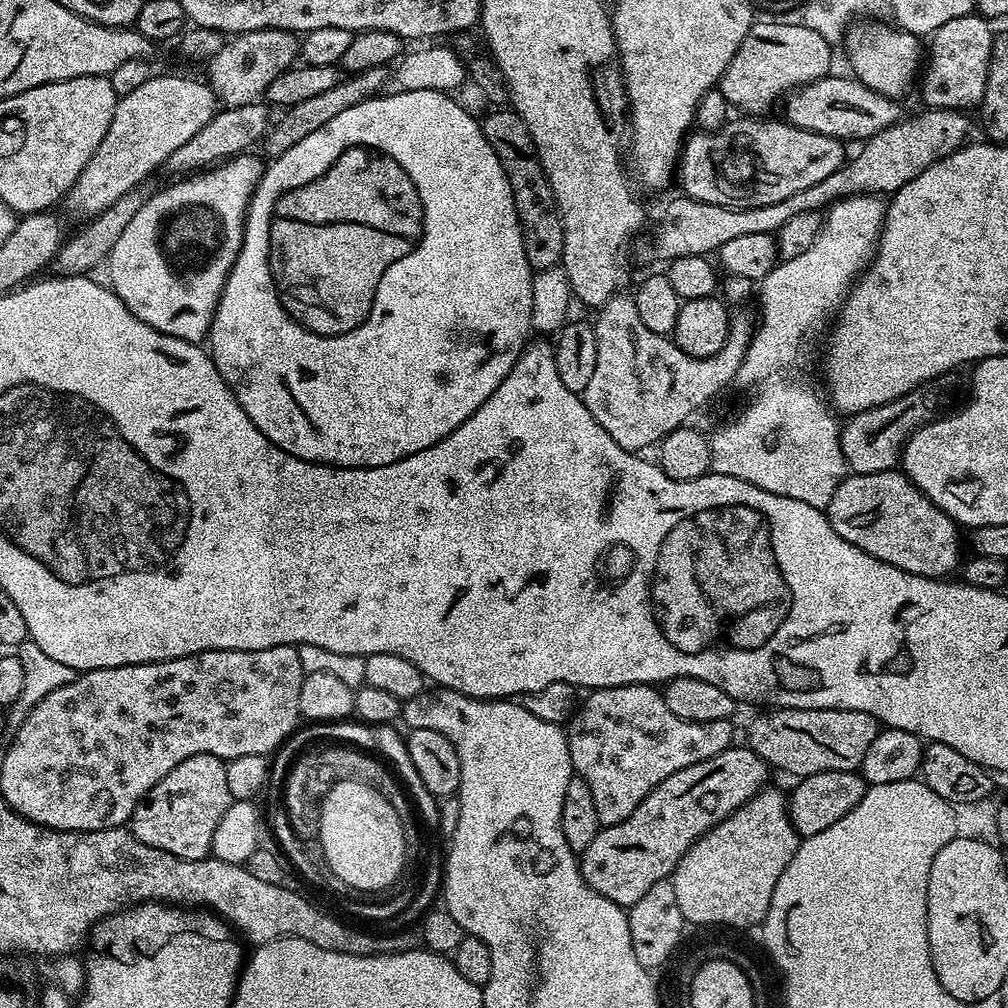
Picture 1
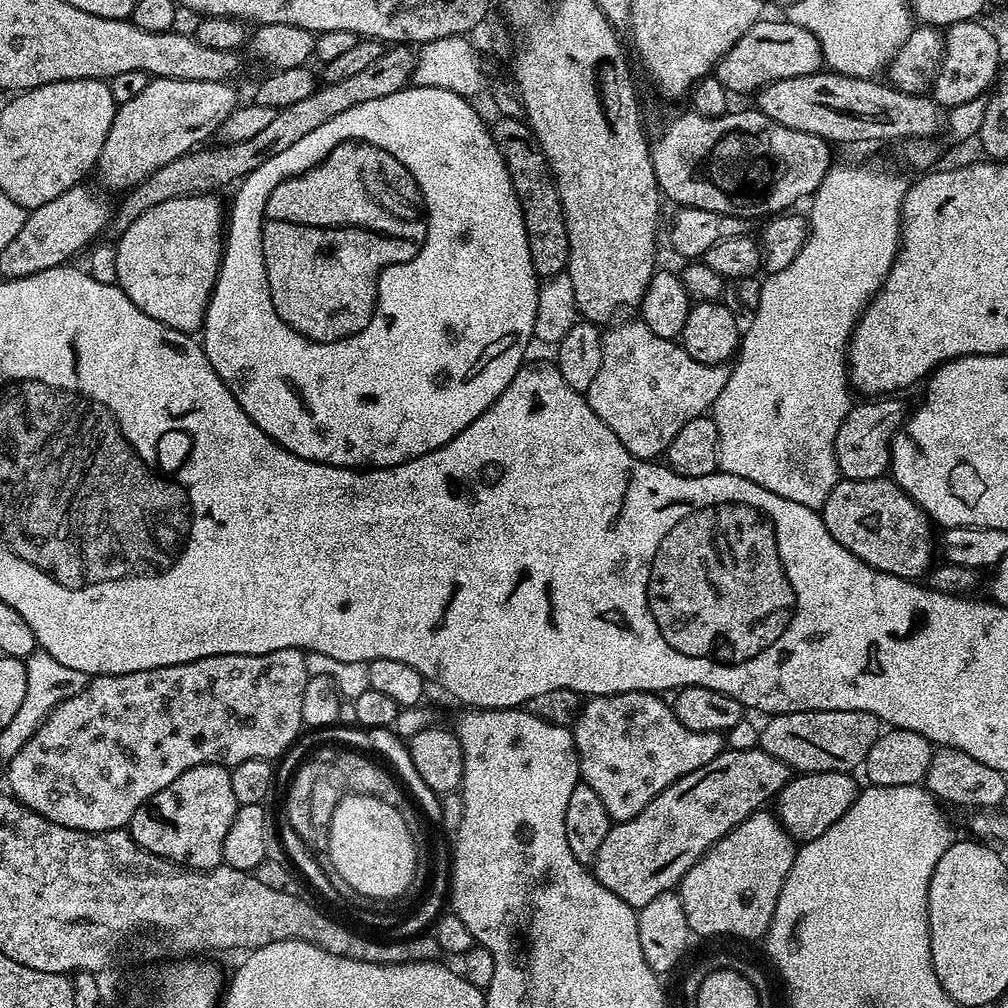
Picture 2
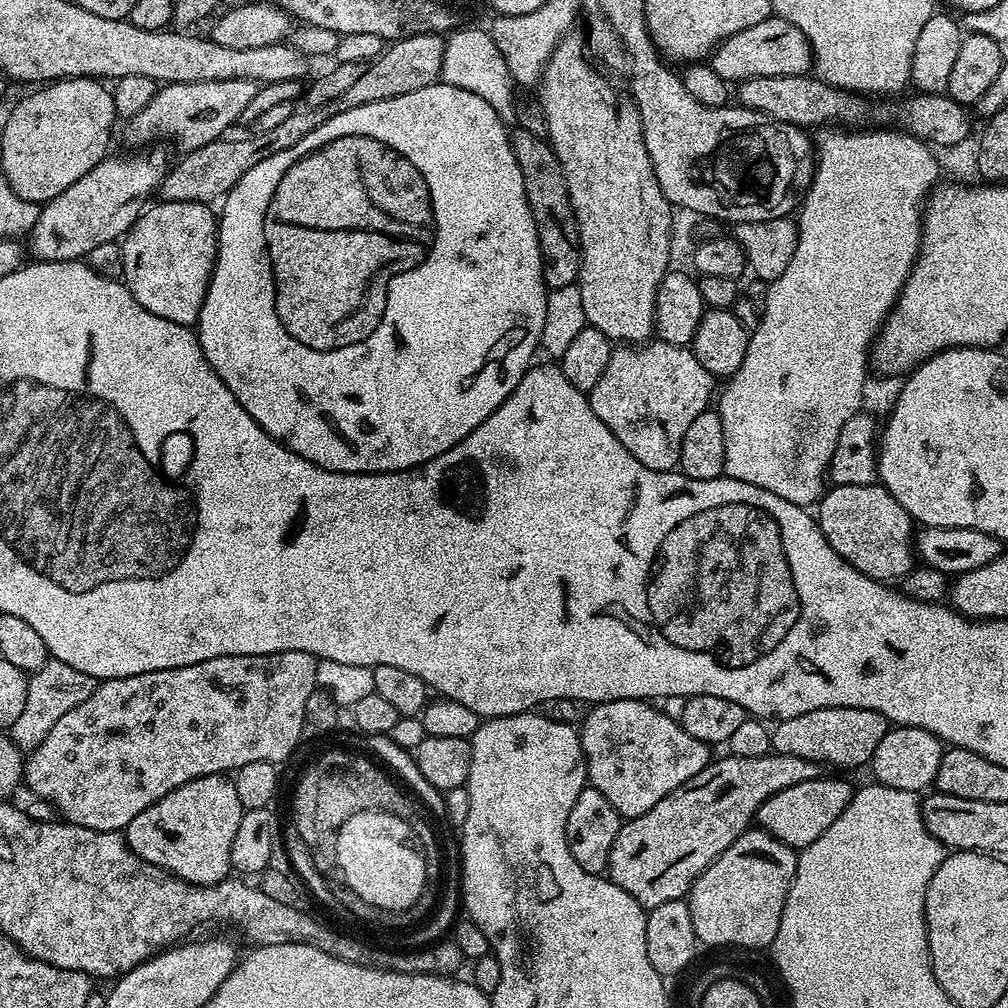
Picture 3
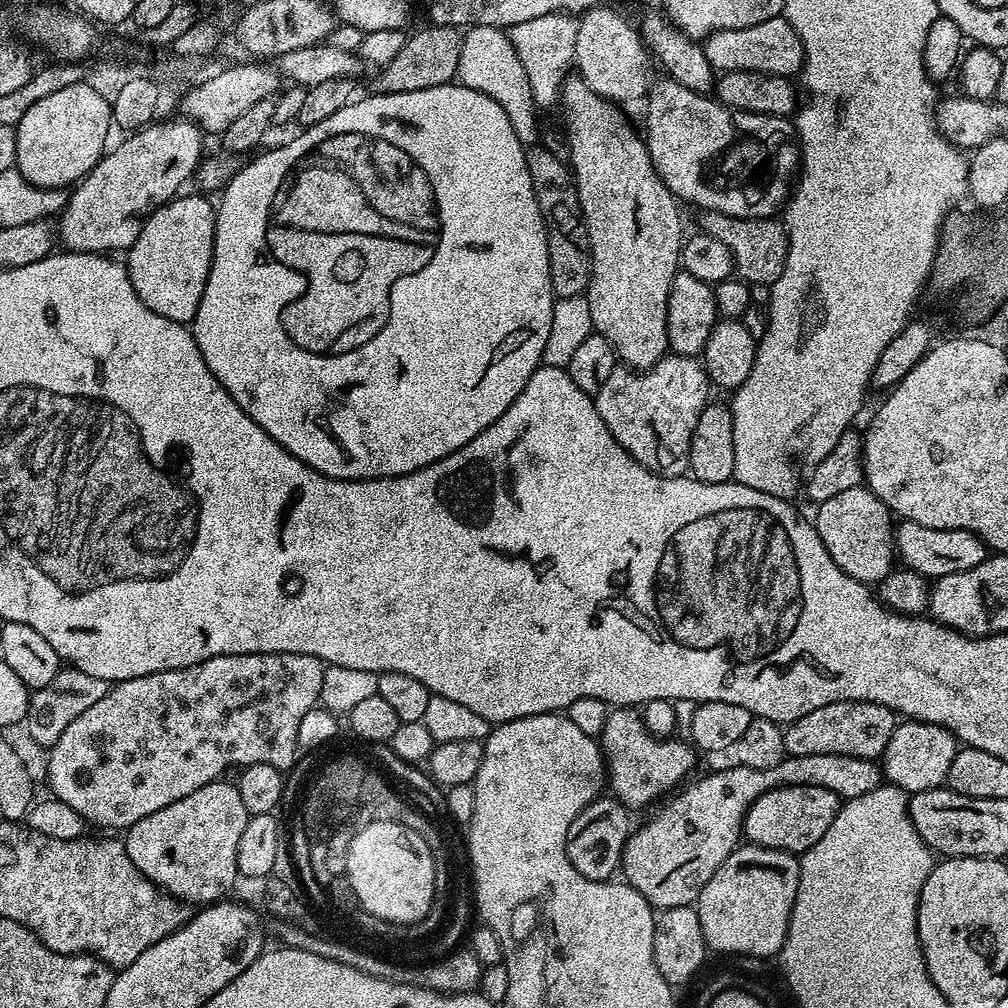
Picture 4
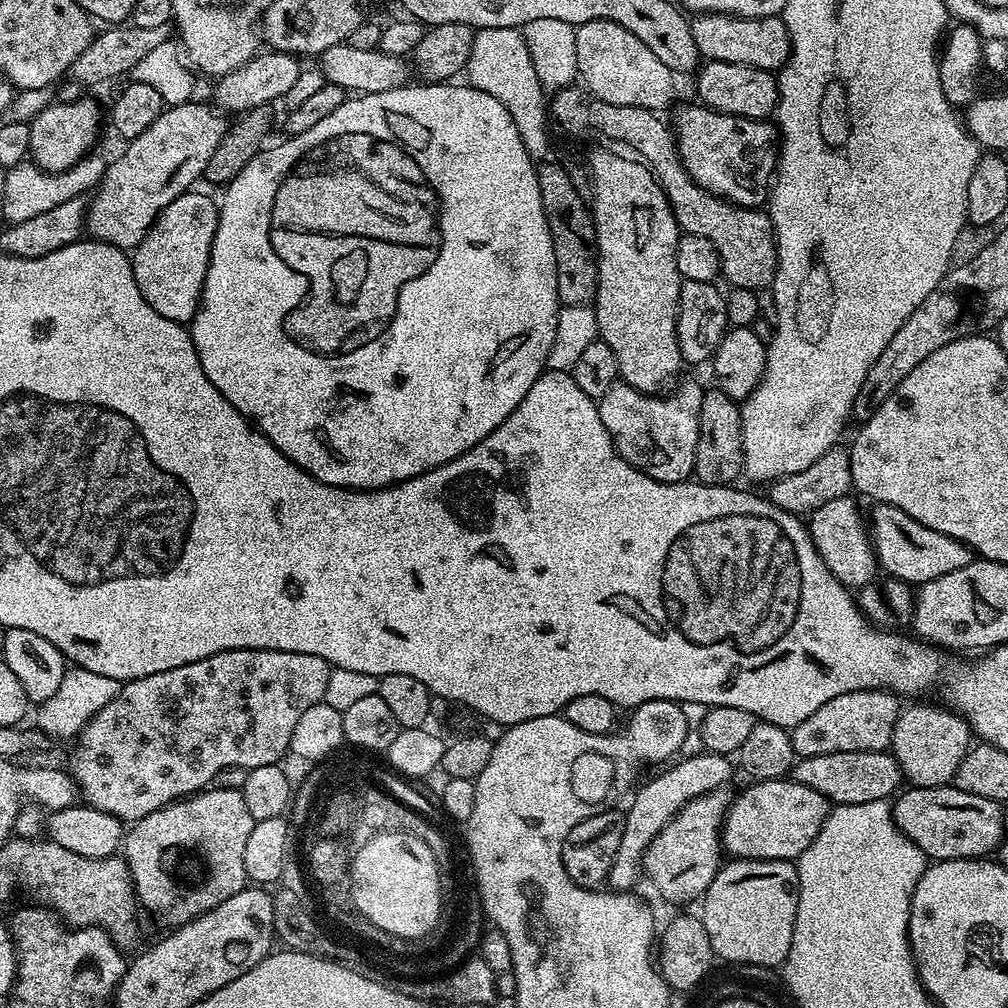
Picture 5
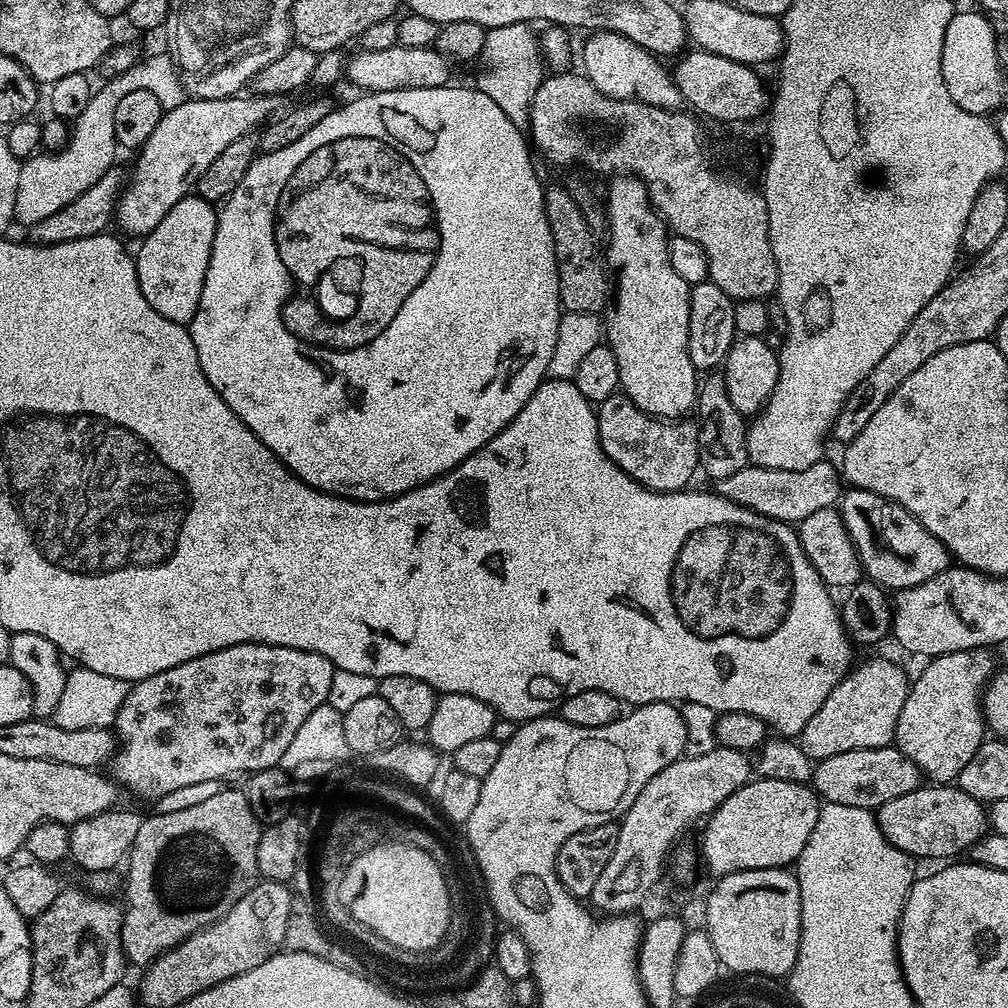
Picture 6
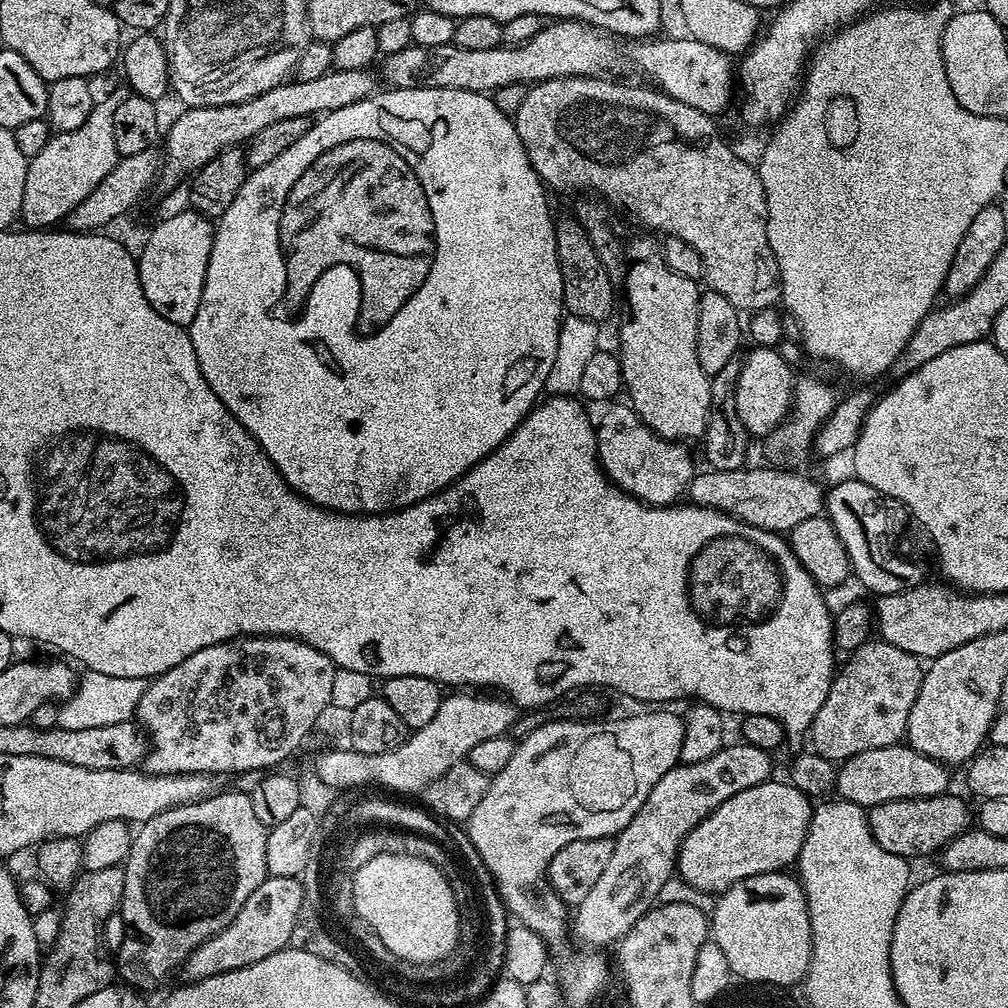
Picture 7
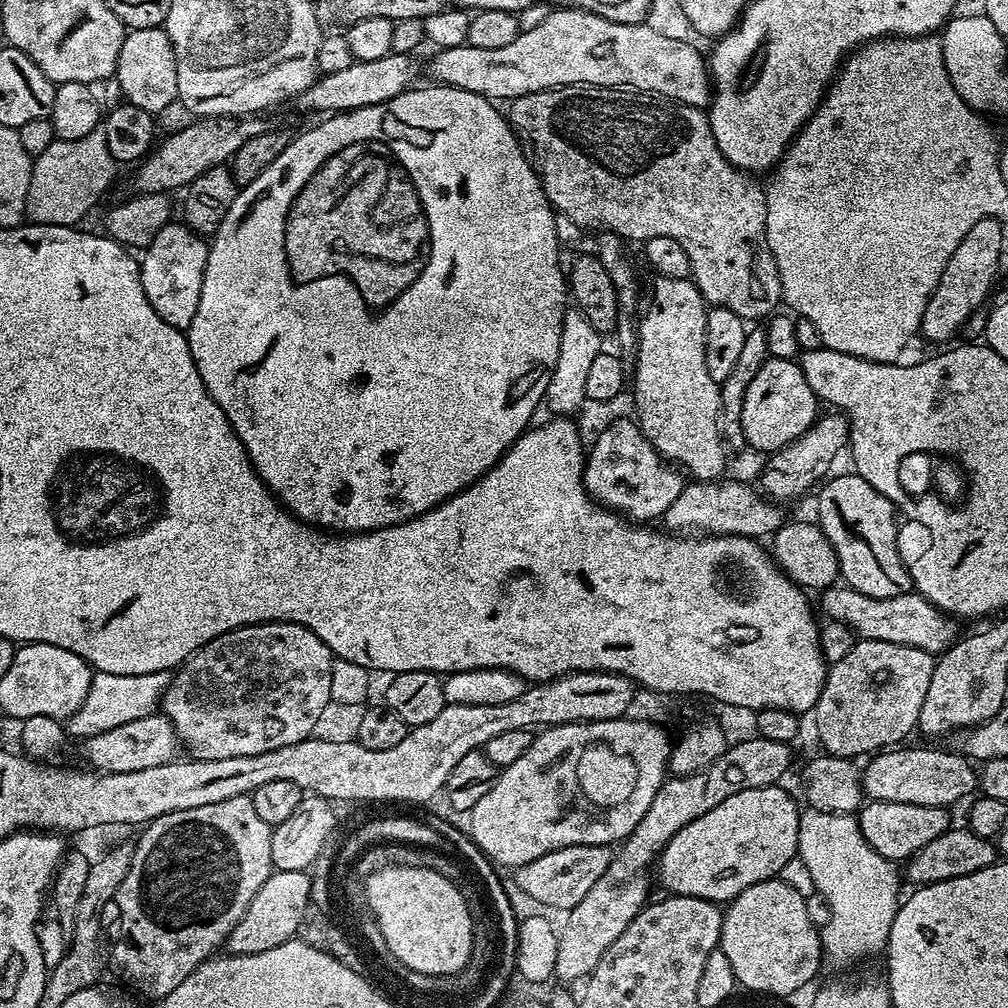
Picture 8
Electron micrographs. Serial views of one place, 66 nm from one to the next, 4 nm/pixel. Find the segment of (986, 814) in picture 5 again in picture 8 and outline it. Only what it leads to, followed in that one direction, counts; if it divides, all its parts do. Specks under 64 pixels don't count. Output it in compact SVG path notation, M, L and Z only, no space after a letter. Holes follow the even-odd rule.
M868 800L859 809L856 821L862 830L862 838L882 858L893 862L907 862L912 859L926 842L934 842L944 832L948 831L948 808L938 806L914 806L906 802L882 802L881 800ZM901 860L901 861L900 861Z

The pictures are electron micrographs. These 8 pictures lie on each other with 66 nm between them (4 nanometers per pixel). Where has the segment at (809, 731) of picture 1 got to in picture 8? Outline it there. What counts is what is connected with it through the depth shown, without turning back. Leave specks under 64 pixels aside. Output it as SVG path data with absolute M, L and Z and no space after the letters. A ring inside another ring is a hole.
M857 639L850 654L842 662L827 669L822 694L814 709L816 736L821 749L831 756L867 757L893 746L900 746L913 731L917 731L922 714L922 702L926 702L926 690L930 690L930 674L934 674L937 657L914 646L902 646L894 642Z

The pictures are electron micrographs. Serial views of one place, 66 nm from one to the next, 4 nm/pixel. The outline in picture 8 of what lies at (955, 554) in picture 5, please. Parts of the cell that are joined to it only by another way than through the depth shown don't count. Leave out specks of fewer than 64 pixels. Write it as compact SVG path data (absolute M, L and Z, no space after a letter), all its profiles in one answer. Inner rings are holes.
M835 476L819 489L815 519L830 546L834 546L840 567L839 579L870 598L894 598L913 591L911 571L900 561L900 548L896 545L897 509L861 476Z

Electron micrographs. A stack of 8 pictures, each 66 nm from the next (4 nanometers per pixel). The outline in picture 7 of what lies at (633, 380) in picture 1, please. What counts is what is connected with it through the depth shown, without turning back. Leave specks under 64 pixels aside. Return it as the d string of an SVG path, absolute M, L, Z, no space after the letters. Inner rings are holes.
M616 402L605 408L608 409L601 414L600 424L598 420L595 425L596 459L600 461L605 476L616 487L643 504L675 505L687 493L688 483L698 471L698 465L688 453L689 445L674 440L663 440L657 436L645 426L644 421L627 403Z

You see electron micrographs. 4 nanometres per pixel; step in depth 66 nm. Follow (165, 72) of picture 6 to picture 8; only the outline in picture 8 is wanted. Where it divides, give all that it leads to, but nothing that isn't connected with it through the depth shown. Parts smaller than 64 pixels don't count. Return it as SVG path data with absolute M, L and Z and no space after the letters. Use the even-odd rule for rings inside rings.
M97 130L76 141L56 139L32 161L30 190L26 194L25 217L33 224L76 226L99 202L112 184L118 165L106 146L106 134Z

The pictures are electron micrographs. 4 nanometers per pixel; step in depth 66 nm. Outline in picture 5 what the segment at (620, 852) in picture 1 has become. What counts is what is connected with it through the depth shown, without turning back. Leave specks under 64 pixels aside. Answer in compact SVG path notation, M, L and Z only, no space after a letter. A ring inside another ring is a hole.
M850 750L838 754L801 756L792 765L790 776L802 786L818 790L818 794L822 794L833 805L888 800L897 795L902 784L898 762L888 750ZM727 787L694 798L650 842L642 857L642 872L672 904L699 901L722 867L722 833L724 819L734 799Z

